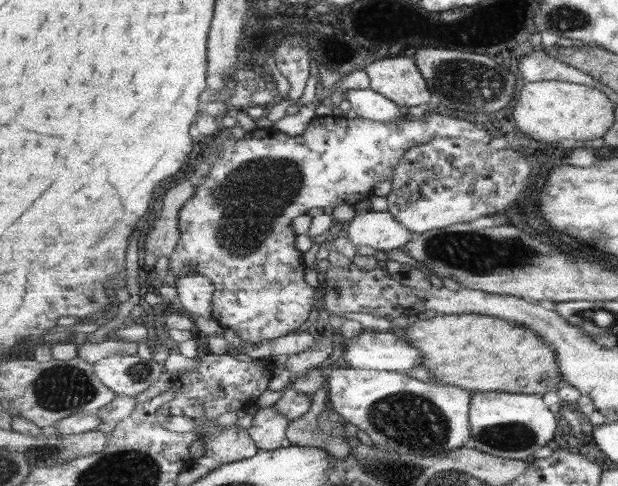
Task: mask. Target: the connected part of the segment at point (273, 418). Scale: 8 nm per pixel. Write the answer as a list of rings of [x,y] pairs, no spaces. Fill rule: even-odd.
[[[274,406],[259,409],[248,429],[250,436],[261,450],[273,451],[280,447],[289,447],[292,443],[285,437],[290,418],[283,415]]]

